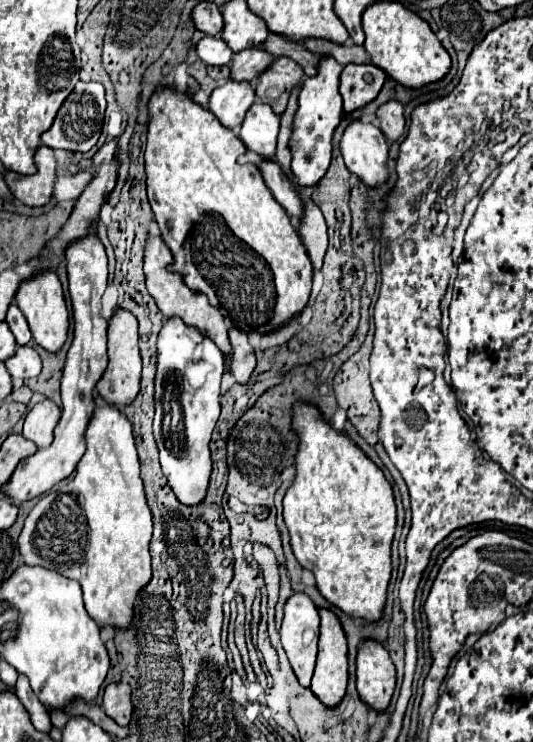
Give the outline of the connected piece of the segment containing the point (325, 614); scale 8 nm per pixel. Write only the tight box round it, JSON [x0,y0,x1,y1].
[311,610,347,706]

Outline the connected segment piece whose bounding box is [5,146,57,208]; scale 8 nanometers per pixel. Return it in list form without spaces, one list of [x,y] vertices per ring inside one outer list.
[[[39,146],[39,150],[35,152],[35,164],[39,168],[37,174],[19,176],[15,172],[5,172],[5,182],[17,200],[27,206],[39,208],[45,206],[53,194],[57,176],[57,160],[53,156],[53,150],[47,146]]]

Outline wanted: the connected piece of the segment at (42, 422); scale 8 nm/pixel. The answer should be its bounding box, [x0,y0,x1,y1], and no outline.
[23,400,59,448]

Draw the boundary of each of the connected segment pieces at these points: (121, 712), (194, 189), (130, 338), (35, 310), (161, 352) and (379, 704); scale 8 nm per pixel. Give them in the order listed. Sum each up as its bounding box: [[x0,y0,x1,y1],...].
[[103,682,131,726],[145,88,313,334],[97,310,141,406],[15,270,69,354],[153,318,223,506],[357,642,395,712]]

